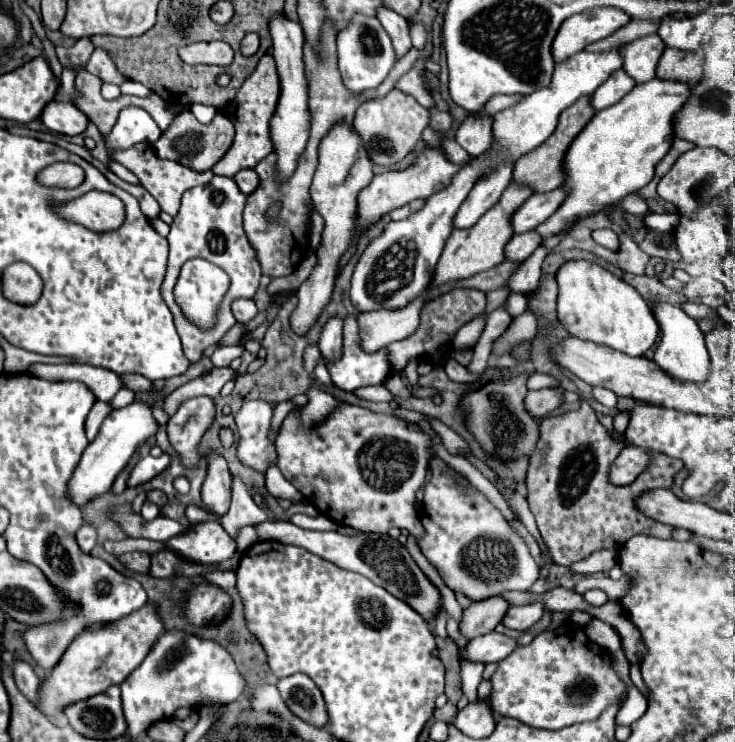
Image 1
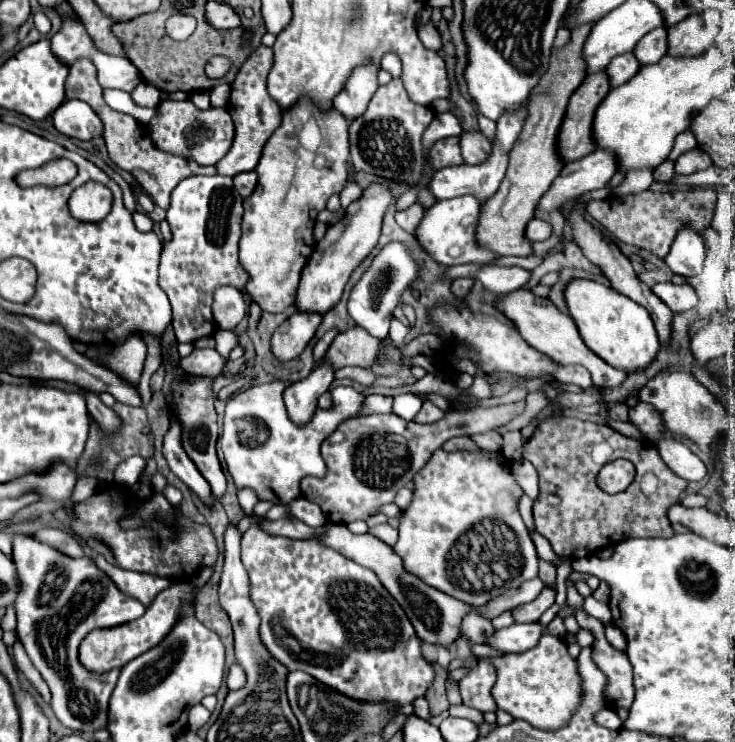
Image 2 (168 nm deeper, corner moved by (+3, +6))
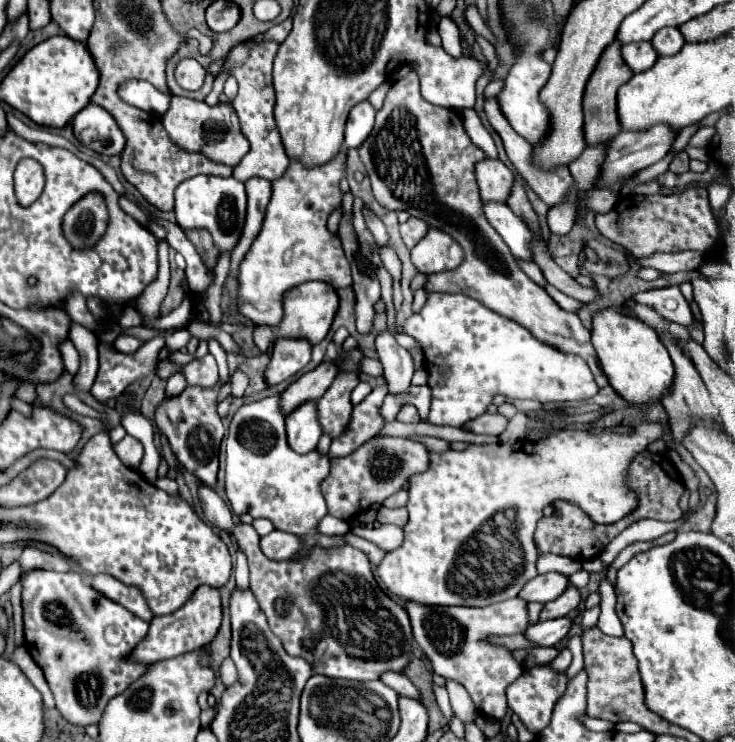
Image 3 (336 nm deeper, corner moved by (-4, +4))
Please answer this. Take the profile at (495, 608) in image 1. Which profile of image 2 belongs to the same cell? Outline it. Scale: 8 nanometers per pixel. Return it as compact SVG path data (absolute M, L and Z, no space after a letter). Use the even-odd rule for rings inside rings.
M532 578L532 580L524 582L518 588L512 588L508 592L492 598L492 602L488 602L486 606L482 606L482 610L484 610L482 616L488 618L488 620L494 620L496 616L500 616L506 610L514 610L520 604L532 602L540 594L542 588L544 588L544 582L540 578Z

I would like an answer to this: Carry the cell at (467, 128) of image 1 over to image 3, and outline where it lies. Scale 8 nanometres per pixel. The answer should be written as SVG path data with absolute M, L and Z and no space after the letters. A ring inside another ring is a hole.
M481 160L475 174L483 202L507 202L513 188L513 174L501 160Z

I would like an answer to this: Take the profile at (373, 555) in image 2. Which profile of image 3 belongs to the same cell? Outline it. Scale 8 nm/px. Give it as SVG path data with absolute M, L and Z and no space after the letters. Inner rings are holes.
M511 598L507 602L497 602L485 608L431 608L407 602L407 614L411 618L415 642L429 658L433 672L443 676L445 680L455 680L463 684L477 712L501 722L503 706L507 704L505 690L525 672L525 668L513 658L513 650L491 644L489 638L525 634L525 630L531 626L527 616L527 602L521 598Z

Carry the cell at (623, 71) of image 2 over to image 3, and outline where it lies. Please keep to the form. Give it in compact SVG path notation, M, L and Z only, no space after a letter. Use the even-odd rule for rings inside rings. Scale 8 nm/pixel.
M647 42L647 44L627 44L627 48L623 48L621 52L623 52L623 60L629 64L629 68L635 74L651 68L657 60L657 52L651 46L651 42Z

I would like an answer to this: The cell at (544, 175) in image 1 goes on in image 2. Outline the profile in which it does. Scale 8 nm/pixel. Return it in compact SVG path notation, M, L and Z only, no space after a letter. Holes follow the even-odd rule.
M602 70L598 74L586 76L584 82L578 86L578 90L570 96L570 102L568 102L568 108L566 108L562 126L560 126L560 134L558 134L558 140L556 140L556 148L558 148L560 160L564 164L580 160L580 158L588 156L594 150L594 142L592 142L592 118L594 118L594 110L604 100L608 90L610 90L608 78L606 78L606 74Z

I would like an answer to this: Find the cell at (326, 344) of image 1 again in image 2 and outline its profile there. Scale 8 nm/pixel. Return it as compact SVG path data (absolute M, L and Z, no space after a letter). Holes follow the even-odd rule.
M322 362L306 380L294 382L284 390L284 402L294 422L308 422L316 410L316 400L324 394L334 380L334 368L330 362Z

